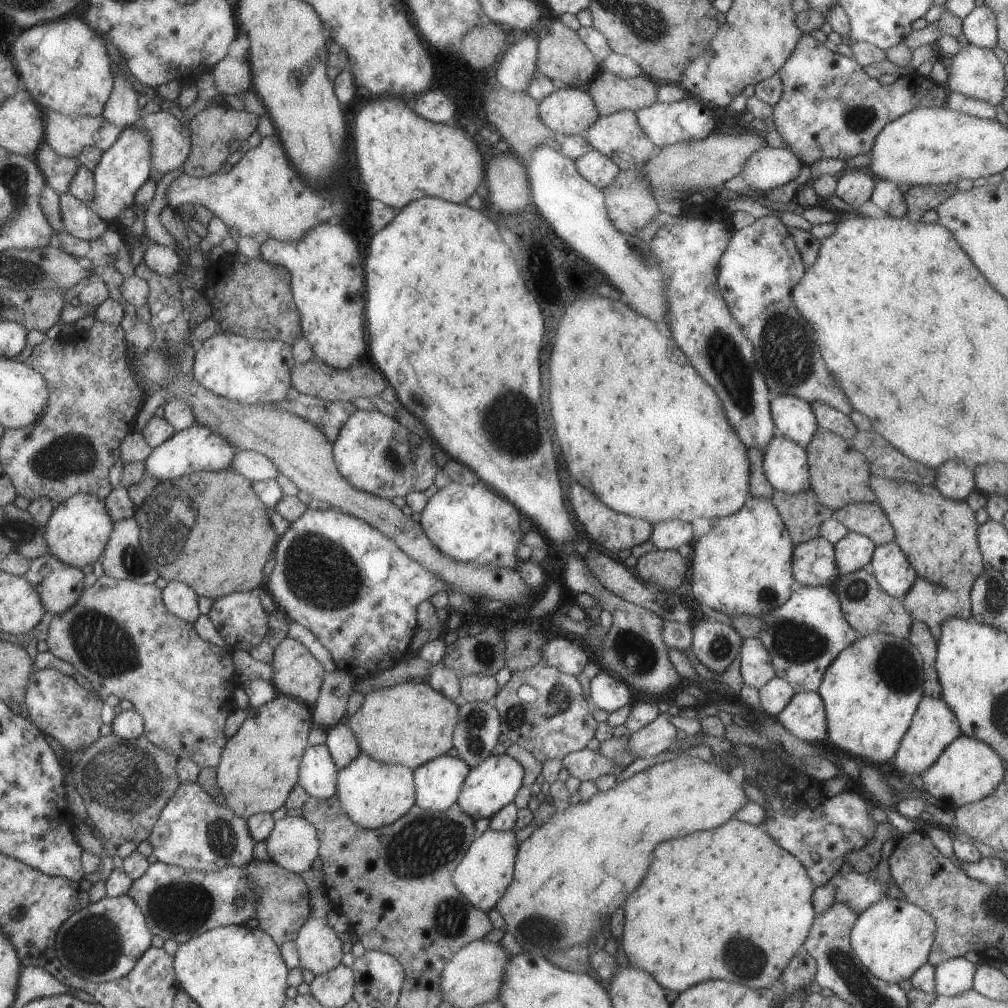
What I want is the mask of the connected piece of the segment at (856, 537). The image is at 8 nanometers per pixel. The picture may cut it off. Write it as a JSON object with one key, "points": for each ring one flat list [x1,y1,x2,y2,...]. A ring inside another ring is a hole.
{"points":[[854,531,833,545,840,576,862,569,864,564,871,562,876,548,867,536]]}

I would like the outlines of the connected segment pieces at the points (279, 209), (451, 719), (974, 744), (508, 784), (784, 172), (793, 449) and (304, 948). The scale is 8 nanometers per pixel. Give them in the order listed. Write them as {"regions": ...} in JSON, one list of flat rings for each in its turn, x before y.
{"regions":[[[278,134,265,136,261,143,243,154,243,158,225,174,212,173,205,177,193,177,182,173,170,186,166,194,168,204,178,208,181,204,192,204,194,207,206,206,229,228,238,231,240,236,250,236,260,245,268,239,279,241,299,241,307,232,330,218,348,216,348,194,342,188,316,188,302,178,299,170,291,163,283,148]],[[426,680,420,684,408,681,366,693,363,705,353,714,353,717,349,717,348,724,356,735,361,752,365,752,382,764,404,765,414,770,452,748,458,709,459,702,448,700,441,692,434,690]],[[960,735,920,776,924,782,924,790,931,801,944,808,955,810,992,794,995,788,1004,782,1006,773,1002,758,991,746,971,736]],[[493,752,484,762,470,769,457,796,458,806,475,821,491,819,501,808,513,802,523,785,524,767,506,752]],[[766,145,747,158,741,175,754,191,764,196,769,190,798,178,802,165,789,149]],[[777,433,763,453,764,474,775,491,799,493,811,489,807,450]],[[310,916,296,937,301,968,316,975,327,973,342,962,343,942,325,918]]]}

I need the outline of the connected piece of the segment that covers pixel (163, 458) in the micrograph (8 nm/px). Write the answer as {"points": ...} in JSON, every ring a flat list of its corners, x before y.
{"points":[[194,423,182,432,175,432,168,440,152,449,145,460,147,472,160,481,177,479,197,472,216,472,231,466,234,455,238,452,225,438,212,432,211,428]]}

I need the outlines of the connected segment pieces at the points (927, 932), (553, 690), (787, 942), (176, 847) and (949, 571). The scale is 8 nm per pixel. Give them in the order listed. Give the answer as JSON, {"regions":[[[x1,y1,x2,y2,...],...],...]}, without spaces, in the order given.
{"regions":[[[885,897,869,906,858,915,858,920,851,930,851,947,859,962,871,972,872,975,889,983,900,983,908,980,923,965,928,963,929,954,935,941,937,929,934,917,918,905,905,899,891,899]],[[544,660,532,668,513,672,492,704,501,718,501,732,514,745,531,752,542,764,585,749,594,738,599,725,592,715,590,702,586,699,578,678,559,671]],[[732,817,726,824,714,828,714,830,694,832,692,836,686,836,686,838,668,840,668,842,660,844,654,850,652,866,650,866,644,882,640,884,640,888,636,892,632,892,628,896,628,904,624,908,623,950,627,954,632,967,650,973,665,989,670,988,670,990,676,990,679,993,684,992,695,984,704,982,704,980,718,980,718,978,728,982,743,984,751,989,768,988,782,976,784,969,790,964,794,955,803,951,802,946,808,938,812,923,817,915,812,902,815,887,813,880,808,876,808,871,796,856,786,852,785,848,782,848,776,840,756,825,751,825]],[[198,782,180,783,174,796,170,797,168,804,162,809,148,841,153,846,153,853,158,861,184,870,196,869,204,872,216,872,224,867,245,867,254,860,252,852,256,843,246,820,234,814,228,806,216,804,213,796,210,796]],[[870,475,869,485,871,489,875,492,876,502,883,508,883,511,886,513,886,516,890,519,892,526,895,530,896,540,895,542,899,544,901,551,906,554,906,558,910,560,910,564,914,566,917,575,919,576,915,583,912,585,912,588,908,591,908,594,904,597,903,603,906,607,906,610,913,616,914,619,925,622,928,625,928,628,931,630,931,633,934,635,934,638,938,642,938,638,942,636,941,626,944,619,952,617,960,617,961,619,968,620,972,619,973,614,971,613,971,590,974,584,974,581,984,572,984,559,982,558,983,554,980,550,978,544,978,527,979,524,975,518,975,512,970,509,970,506,966,504,967,501,957,501,950,500,946,498,934,485,919,485,911,482,902,482,897,480,888,480,887,478,877,477]]]}

